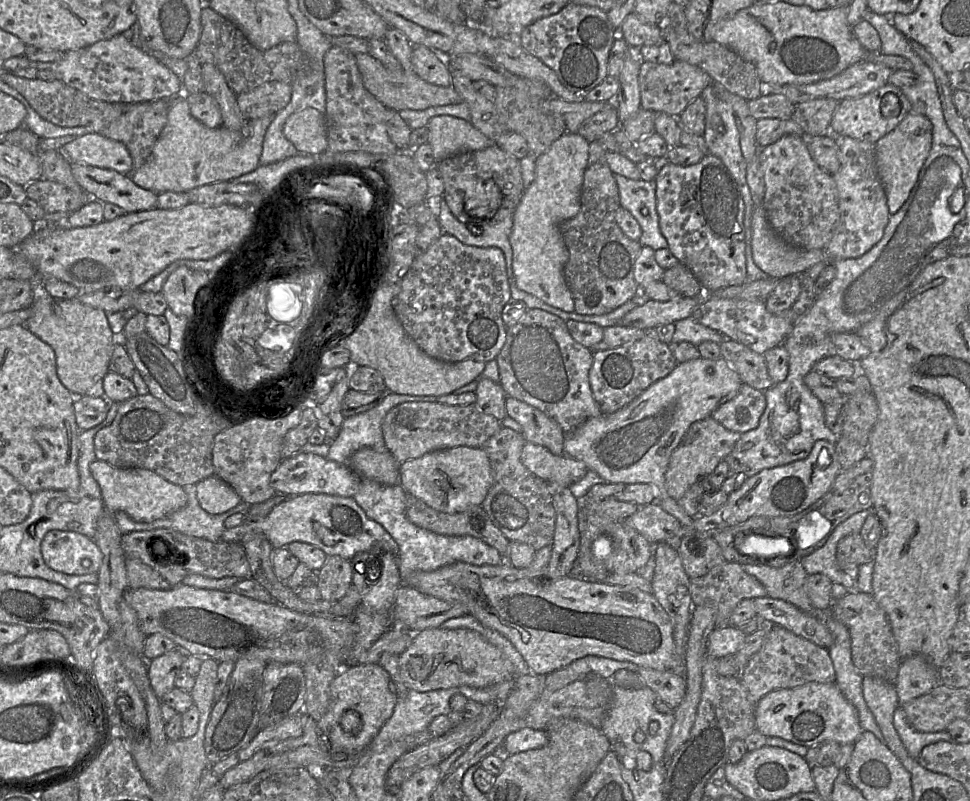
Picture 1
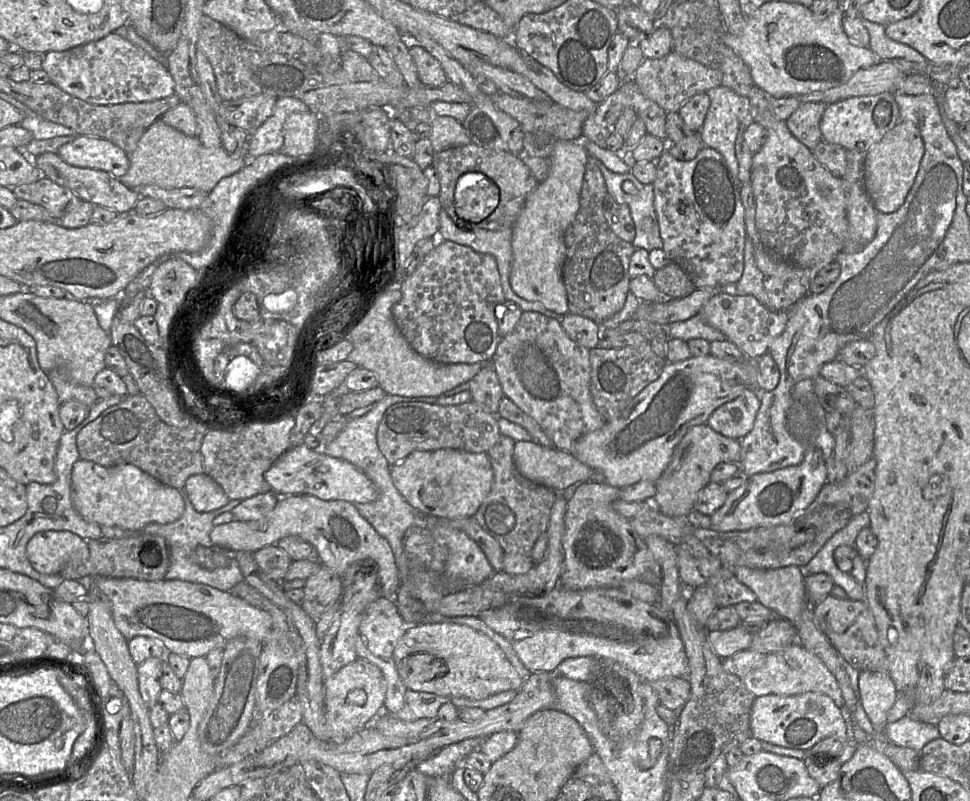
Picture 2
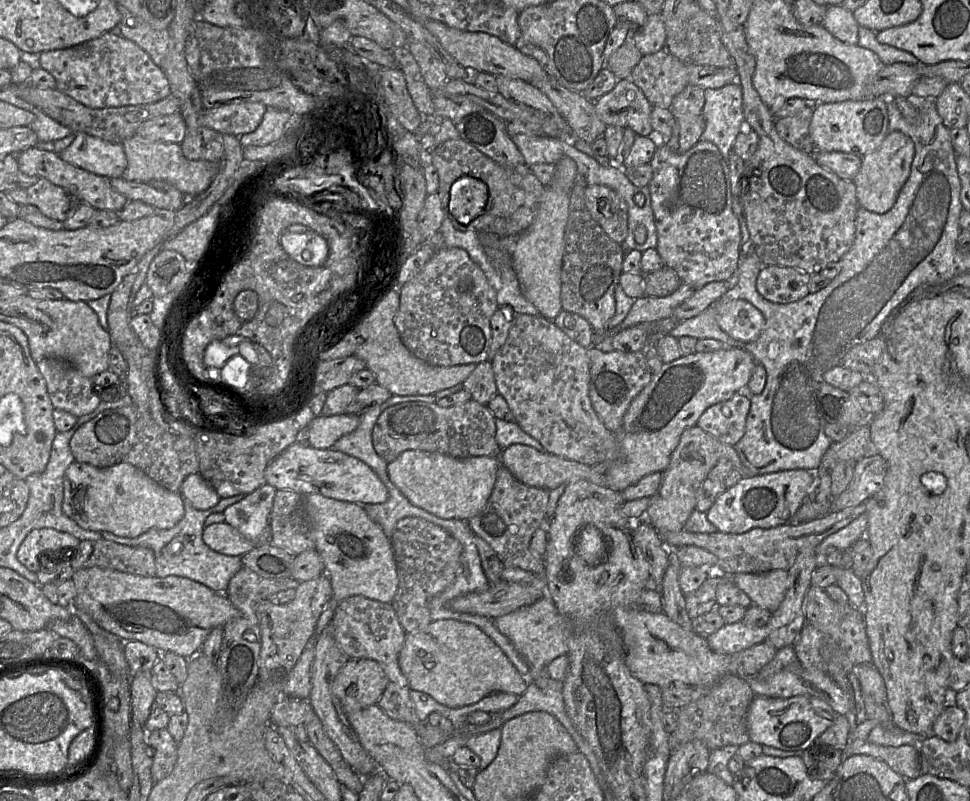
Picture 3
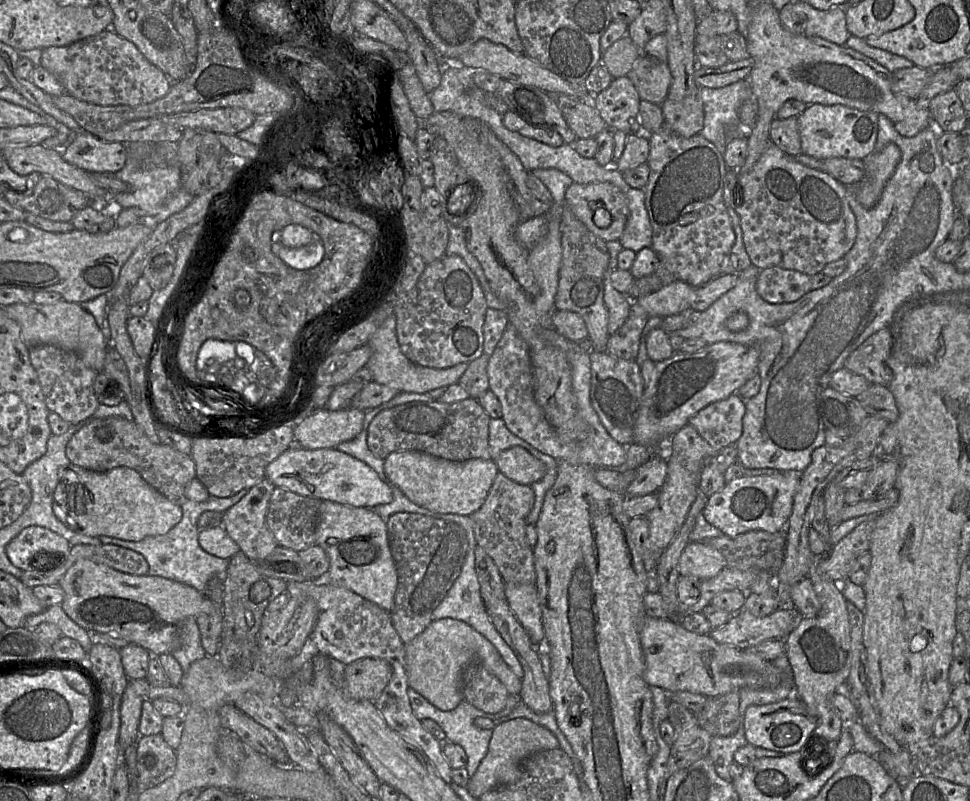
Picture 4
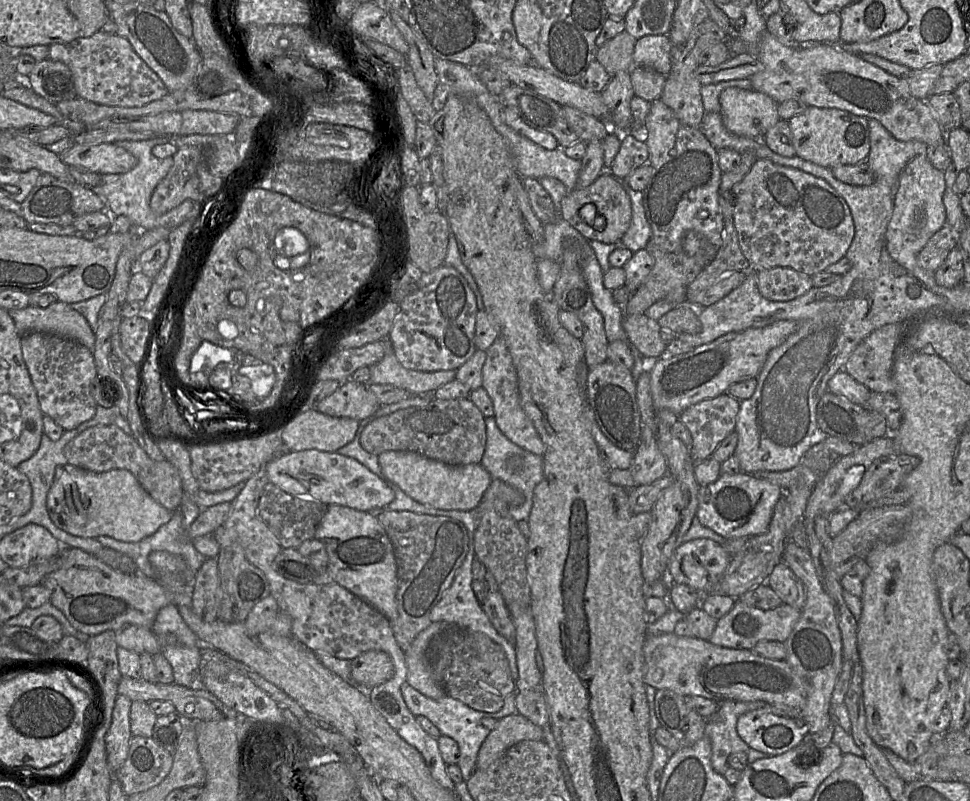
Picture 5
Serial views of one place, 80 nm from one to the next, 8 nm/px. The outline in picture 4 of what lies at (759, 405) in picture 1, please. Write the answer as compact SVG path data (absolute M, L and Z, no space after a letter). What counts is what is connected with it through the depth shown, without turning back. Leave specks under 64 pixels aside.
M738 393L724 400L713 402L689 419L699 435L706 440L714 452L735 445L742 435L745 401Z

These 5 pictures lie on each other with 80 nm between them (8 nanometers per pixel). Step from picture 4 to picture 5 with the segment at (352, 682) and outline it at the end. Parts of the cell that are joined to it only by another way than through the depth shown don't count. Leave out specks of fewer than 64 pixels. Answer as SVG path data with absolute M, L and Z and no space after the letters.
M380 650L362 653L351 661L352 678L368 689L386 682L393 674L391 657Z

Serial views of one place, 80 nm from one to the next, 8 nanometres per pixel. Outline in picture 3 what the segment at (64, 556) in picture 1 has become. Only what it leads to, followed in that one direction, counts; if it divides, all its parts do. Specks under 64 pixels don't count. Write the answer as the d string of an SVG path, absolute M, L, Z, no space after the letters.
M52 528L34 529L20 545L17 559L28 570L38 573L45 568L53 568L62 556L80 543L73 535Z

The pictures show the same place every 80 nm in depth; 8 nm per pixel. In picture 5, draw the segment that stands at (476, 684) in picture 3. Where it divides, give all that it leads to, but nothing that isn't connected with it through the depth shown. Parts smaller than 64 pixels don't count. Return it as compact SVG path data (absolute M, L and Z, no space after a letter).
M431 622L426 629L418 634L410 647L405 651L408 684L431 699L439 699L447 695L441 684L436 680L427 656L431 640L446 625L449 624Z

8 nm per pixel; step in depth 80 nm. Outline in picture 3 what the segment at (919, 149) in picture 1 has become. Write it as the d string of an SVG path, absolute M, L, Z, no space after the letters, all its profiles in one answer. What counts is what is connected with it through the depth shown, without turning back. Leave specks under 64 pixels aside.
M893 131L887 134L878 148L862 156L860 169L853 179L858 205L877 214L890 210L909 177L914 153L912 139L900 131Z

